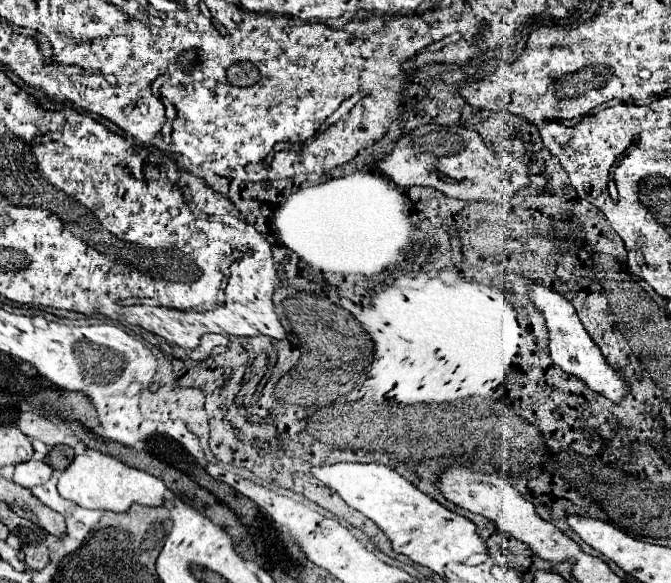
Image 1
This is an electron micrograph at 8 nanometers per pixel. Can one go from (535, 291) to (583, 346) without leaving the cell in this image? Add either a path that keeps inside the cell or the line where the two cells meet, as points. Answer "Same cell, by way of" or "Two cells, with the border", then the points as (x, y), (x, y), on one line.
Same cell, by way of (562, 316)

